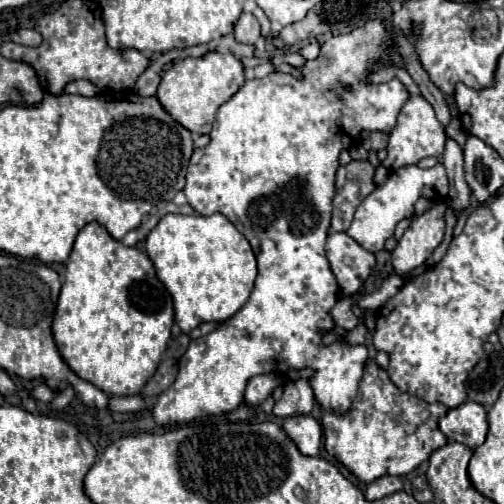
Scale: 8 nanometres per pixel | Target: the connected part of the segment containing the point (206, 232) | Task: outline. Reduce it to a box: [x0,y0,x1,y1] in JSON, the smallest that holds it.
[145,213,257,333]

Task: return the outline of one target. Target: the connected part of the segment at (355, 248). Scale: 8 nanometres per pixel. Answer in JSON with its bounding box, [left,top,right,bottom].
[327,231,375,295]

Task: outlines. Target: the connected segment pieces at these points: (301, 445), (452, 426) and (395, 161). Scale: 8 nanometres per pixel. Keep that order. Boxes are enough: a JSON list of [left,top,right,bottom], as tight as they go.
[[283,415,323,457],[439,401,487,449],[383,95,445,171]]

